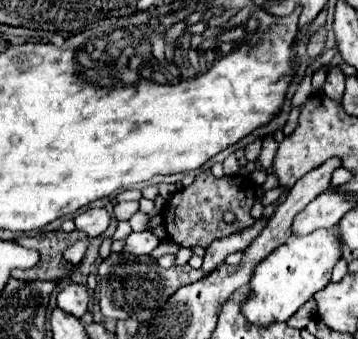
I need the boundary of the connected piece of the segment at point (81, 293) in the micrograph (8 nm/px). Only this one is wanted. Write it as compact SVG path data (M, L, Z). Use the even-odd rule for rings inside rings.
M69 284L65 286L59 294L57 294L57 306L69 314L73 314L75 318L81 318L87 310L87 290L81 284Z

